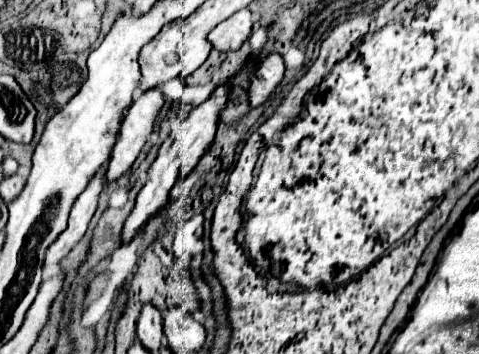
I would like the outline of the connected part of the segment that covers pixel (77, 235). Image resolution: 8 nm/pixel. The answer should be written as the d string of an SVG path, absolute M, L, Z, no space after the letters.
M106 164L100 166L100 170L92 176L92 180L88 182L86 190L80 194L80 198L74 202L70 218L68 218L68 228L60 234L60 238L48 248L46 254L46 262L44 262L44 270L48 272L58 272L58 262L74 248L74 244L84 236L90 218L96 212L98 206L98 196L104 190L104 172L106 172Z

